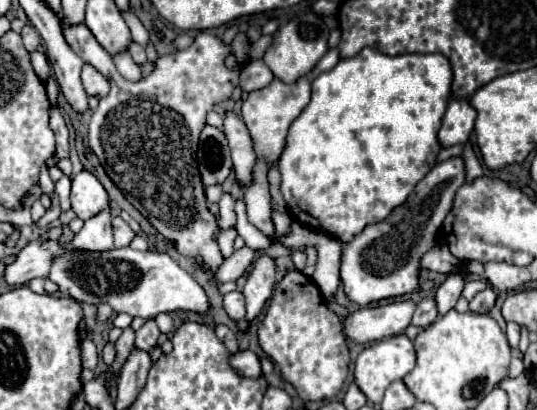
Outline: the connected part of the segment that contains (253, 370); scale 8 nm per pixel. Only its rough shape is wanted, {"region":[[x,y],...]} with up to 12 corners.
{"region":[[249,349],[229,357],[229,365],[243,377],[259,377],[259,357]]}

